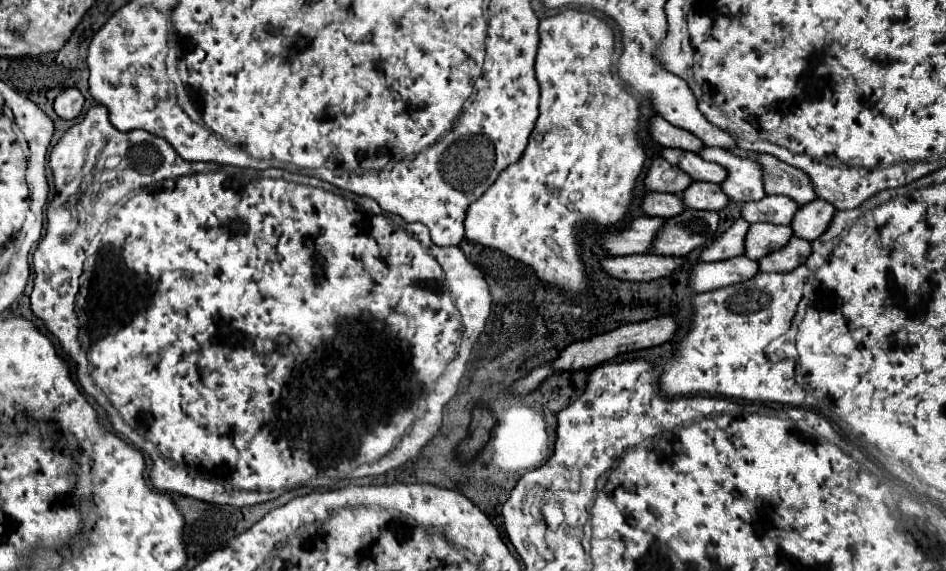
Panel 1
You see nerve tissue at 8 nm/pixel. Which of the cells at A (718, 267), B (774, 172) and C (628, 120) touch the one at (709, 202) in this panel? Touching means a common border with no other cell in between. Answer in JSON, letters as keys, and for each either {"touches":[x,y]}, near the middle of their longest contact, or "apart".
{"A":"apart","B":"apart","C":"apart"}

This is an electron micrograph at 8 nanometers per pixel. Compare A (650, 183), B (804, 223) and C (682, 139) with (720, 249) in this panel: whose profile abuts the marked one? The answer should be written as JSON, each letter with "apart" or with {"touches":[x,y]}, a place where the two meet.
{"A":"apart","B":"apart","C":"apart"}

